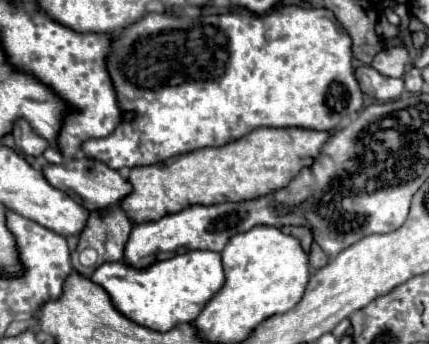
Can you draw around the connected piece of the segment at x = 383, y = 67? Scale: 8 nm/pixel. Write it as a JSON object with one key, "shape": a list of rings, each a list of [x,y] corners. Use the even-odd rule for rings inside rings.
{"shape":[[[394,45],[394,47],[388,47],[386,51],[380,51],[374,61],[372,61],[372,67],[378,69],[380,73],[384,73],[386,77],[402,77],[406,73],[406,65],[410,63],[410,55],[408,55],[408,49],[406,45]]]}

